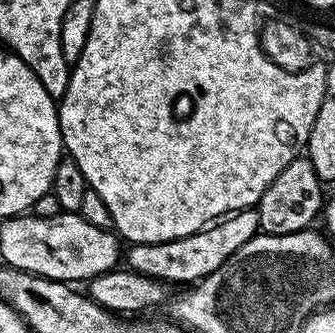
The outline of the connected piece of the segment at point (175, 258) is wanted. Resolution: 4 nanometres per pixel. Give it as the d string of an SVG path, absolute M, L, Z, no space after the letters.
M255 207L244 208L186 238L178 238L170 242L131 245L126 252L126 264L133 272L162 280L169 286L175 286L175 284L192 286L197 280L205 280L210 274L214 274L214 270L222 266L222 262L226 262L235 252L242 250L242 246L246 246L246 242L250 242L250 238L254 238L259 232L260 219Z

